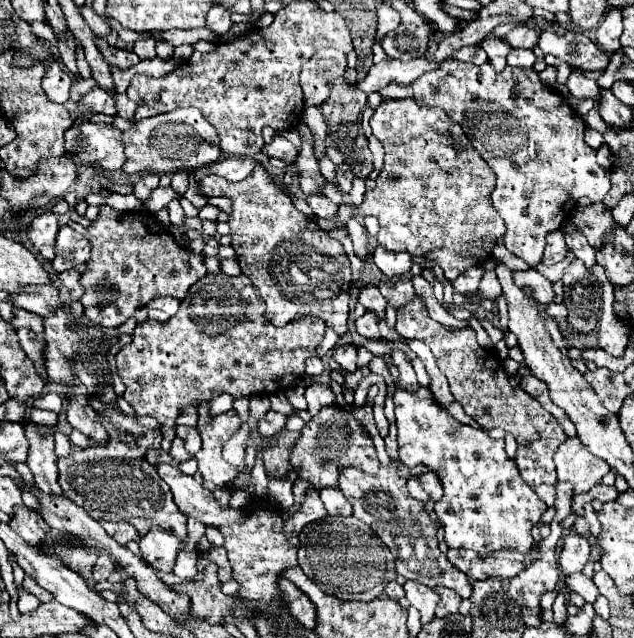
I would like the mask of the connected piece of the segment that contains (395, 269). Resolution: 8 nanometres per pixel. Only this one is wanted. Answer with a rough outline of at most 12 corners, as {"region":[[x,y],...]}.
{"region":[[371,251],[371,261],[387,275],[409,273],[411,259],[405,251]]}

